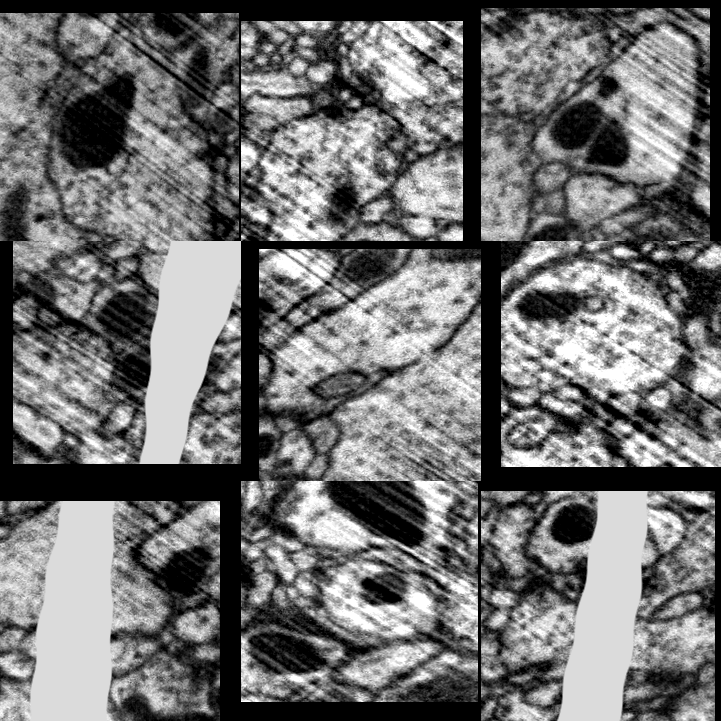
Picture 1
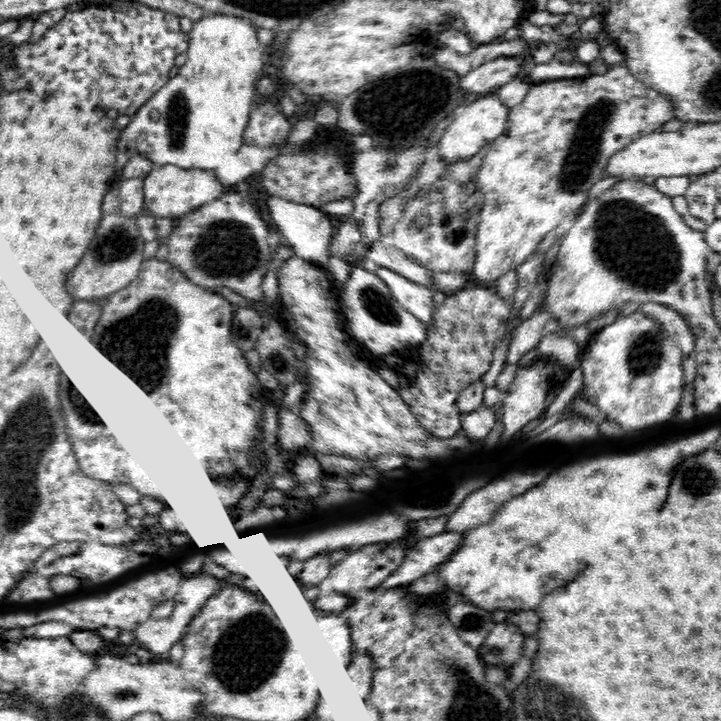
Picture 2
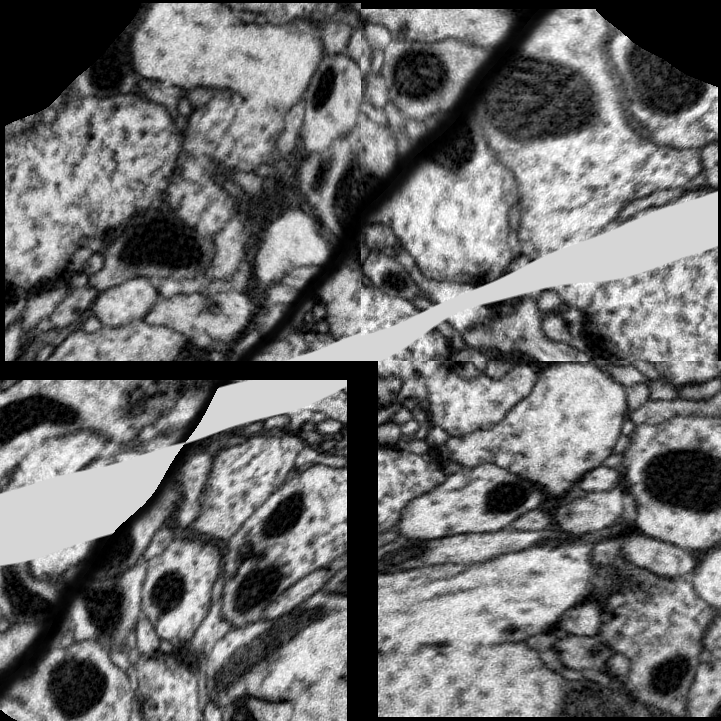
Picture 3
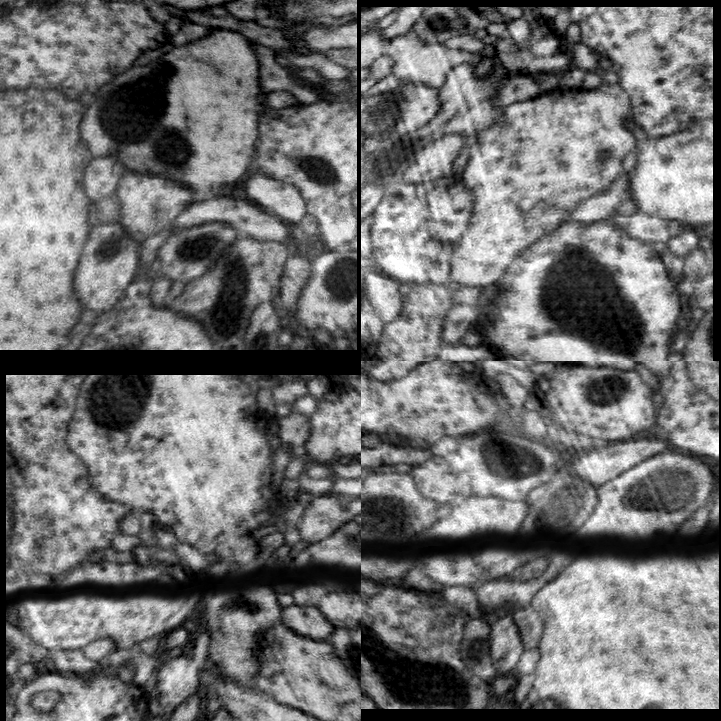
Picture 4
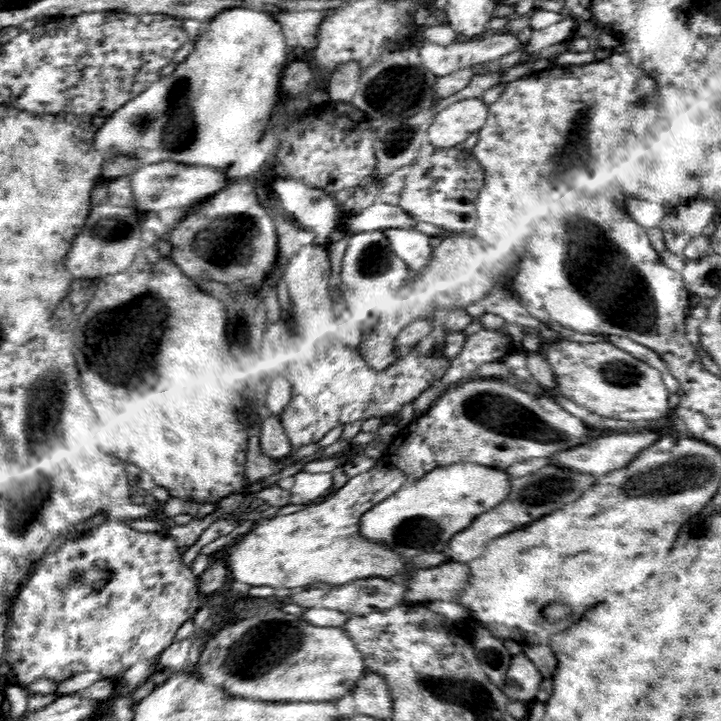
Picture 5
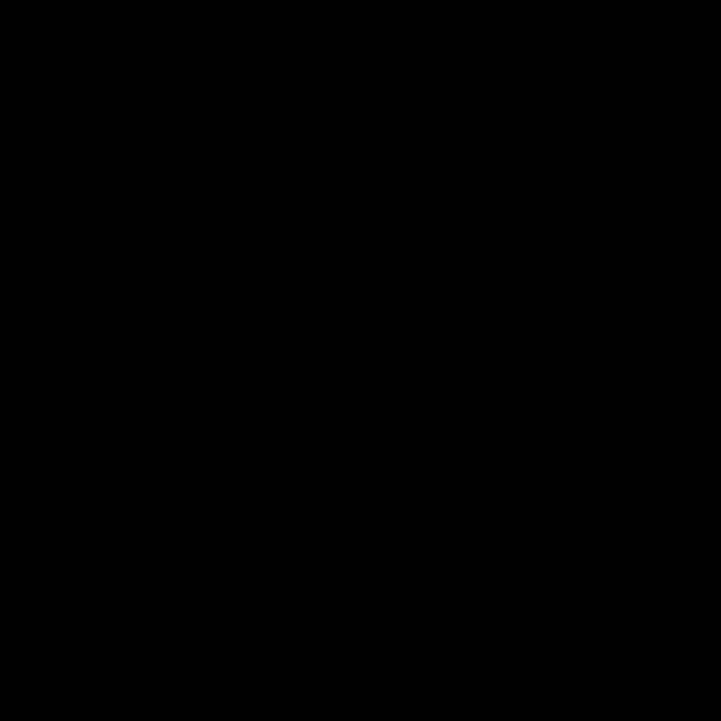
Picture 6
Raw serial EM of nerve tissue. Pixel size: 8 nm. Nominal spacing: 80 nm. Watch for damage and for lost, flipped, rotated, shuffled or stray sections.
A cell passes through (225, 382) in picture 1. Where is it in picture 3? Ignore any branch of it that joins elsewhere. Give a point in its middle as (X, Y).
(123, 305)

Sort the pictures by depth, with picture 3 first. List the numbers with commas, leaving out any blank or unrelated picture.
3, 2, 5, 1, 4

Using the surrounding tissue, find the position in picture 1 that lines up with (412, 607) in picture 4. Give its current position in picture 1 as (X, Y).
(174, 666)

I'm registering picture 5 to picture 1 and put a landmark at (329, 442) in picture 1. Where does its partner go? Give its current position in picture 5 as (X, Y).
(555, 673)

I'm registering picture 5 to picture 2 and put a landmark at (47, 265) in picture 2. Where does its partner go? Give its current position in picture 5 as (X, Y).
(36, 248)

